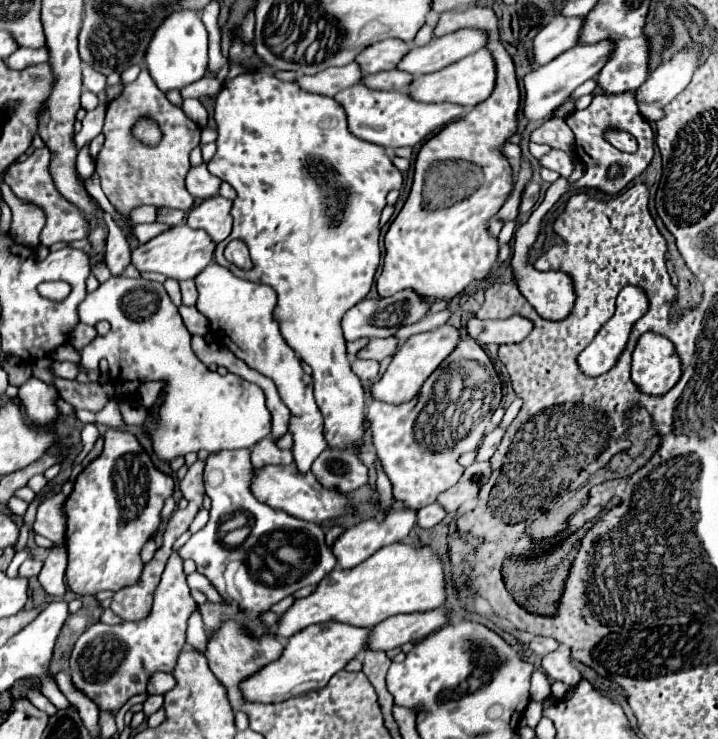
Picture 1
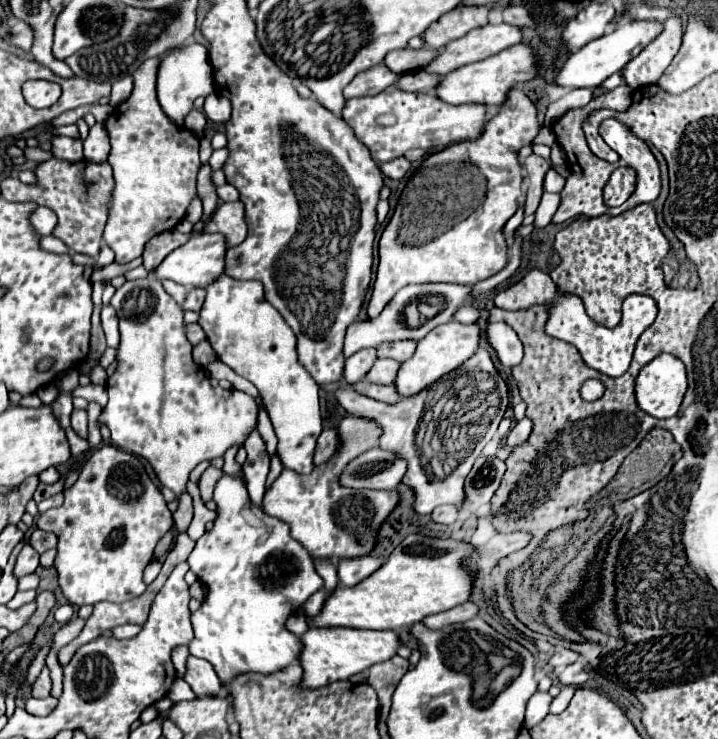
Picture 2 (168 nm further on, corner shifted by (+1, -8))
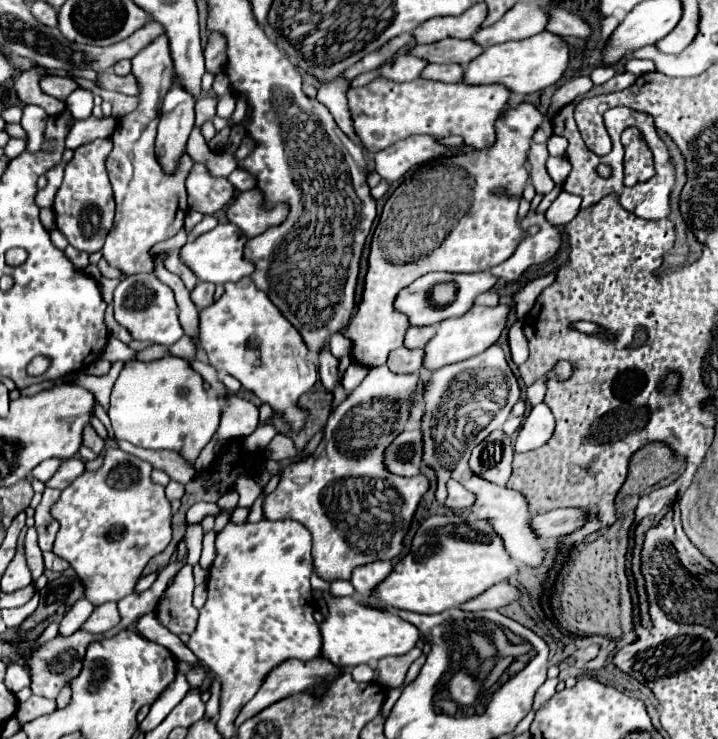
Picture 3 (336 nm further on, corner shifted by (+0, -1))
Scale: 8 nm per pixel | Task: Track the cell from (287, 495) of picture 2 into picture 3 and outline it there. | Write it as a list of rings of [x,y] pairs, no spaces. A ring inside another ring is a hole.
[[[387,366],[371,368],[359,388],[355,388],[347,400],[343,400],[329,416],[323,430],[323,440],[309,460],[293,464],[281,472],[279,486],[263,498],[263,518],[267,520],[297,520],[313,536],[313,560],[319,578],[351,580],[351,572],[357,566],[371,564],[375,560],[393,560],[403,552],[403,540],[409,532],[417,506],[423,494],[429,490],[427,476],[401,478],[383,466],[383,452],[387,444],[405,428],[411,402],[415,400],[419,376],[395,374]]]

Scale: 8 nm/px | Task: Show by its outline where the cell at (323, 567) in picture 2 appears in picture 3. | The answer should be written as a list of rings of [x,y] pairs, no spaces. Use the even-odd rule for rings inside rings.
[[[333,582],[331,584],[331,588],[329,588],[329,592],[331,592],[331,596],[335,596],[335,598],[341,598],[341,596],[353,596],[355,594],[355,588],[353,588],[353,584],[351,582]]]

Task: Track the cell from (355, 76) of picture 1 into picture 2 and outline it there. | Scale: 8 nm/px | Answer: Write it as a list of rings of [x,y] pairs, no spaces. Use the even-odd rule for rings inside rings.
[[[378,65],[378,67],[370,67],[370,71],[362,71],[358,73],[346,87],[344,87],[344,97],[352,99],[352,97],[364,97],[364,95],[376,95],[380,91],[384,91],[386,87],[394,85],[398,79],[396,73],[392,73],[386,65]]]

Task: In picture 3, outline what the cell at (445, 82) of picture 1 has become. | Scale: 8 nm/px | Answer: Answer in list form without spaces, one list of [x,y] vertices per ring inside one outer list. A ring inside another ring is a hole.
[[[539,32],[527,40],[513,40],[503,42],[487,48],[479,58],[475,58],[463,76],[463,82],[467,84],[507,84],[507,88],[515,94],[531,94],[537,90],[543,90],[565,74],[569,66],[569,44],[551,32]]]

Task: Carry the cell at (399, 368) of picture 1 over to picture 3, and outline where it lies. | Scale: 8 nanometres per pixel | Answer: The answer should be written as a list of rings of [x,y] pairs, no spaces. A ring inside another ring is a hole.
[[[497,304],[493,308],[489,306],[473,306],[467,314],[459,316],[459,318],[449,318],[441,322],[439,332],[435,334],[435,338],[431,338],[431,342],[425,346],[425,362],[423,368],[427,370],[439,370],[447,364],[453,362],[461,362],[467,358],[473,358],[481,352],[485,352],[489,346],[493,346],[501,332],[507,326],[507,318],[509,318],[511,308],[505,304]]]

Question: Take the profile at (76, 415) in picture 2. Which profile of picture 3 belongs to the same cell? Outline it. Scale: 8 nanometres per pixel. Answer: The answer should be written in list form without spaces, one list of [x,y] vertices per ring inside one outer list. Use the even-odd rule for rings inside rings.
[[[87,426],[83,432],[83,444],[87,448],[91,448],[95,454],[101,454],[105,450],[105,442],[97,436],[97,432],[93,430],[93,426]]]

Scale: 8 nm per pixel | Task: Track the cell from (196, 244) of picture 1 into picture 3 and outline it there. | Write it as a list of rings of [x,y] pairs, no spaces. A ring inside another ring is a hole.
[[[219,224],[211,232],[195,238],[193,242],[187,242],[181,248],[181,258],[183,262],[195,272],[195,276],[203,282],[213,282],[213,284],[225,284],[225,282],[237,282],[245,276],[249,276],[255,270],[255,264],[245,258],[243,248],[247,244],[247,236],[241,232],[239,226],[235,224]]]

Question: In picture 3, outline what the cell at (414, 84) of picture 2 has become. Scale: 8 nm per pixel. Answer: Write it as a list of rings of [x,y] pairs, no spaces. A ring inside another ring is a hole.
[[[429,64],[423,70],[423,78],[427,80],[441,80],[441,82],[461,82],[463,80],[463,66],[459,64]]]

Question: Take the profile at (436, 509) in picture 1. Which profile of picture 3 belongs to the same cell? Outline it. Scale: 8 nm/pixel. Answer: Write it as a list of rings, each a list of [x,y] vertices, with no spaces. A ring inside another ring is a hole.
[[[449,482],[449,496],[445,500],[445,504],[453,510],[467,510],[471,508],[475,502],[475,494],[467,492],[463,486],[459,486],[457,482]]]

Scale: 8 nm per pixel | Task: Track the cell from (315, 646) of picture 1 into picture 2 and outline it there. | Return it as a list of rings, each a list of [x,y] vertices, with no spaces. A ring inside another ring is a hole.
[[[308,629],[302,637],[300,643],[304,643],[300,651],[300,665],[304,667],[302,683],[298,687],[306,689],[318,689],[318,687],[328,687],[330,683],[336,681],[346,681],[356,673],[366,671],[374,663],[382,663],[396,655],[398,649],[398,633],[394,631],[362,631],[362,629]]]

